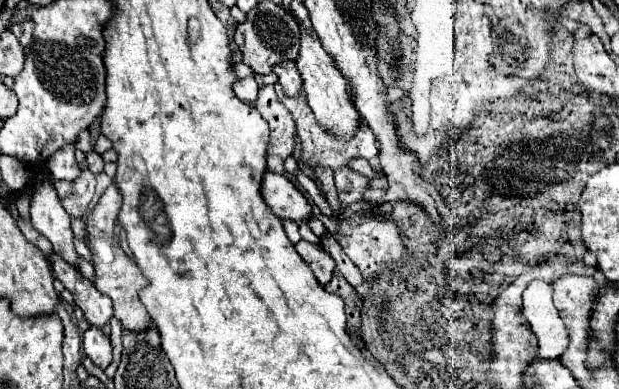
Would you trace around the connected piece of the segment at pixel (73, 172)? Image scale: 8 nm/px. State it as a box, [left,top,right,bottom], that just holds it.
[47,149,81,181]

